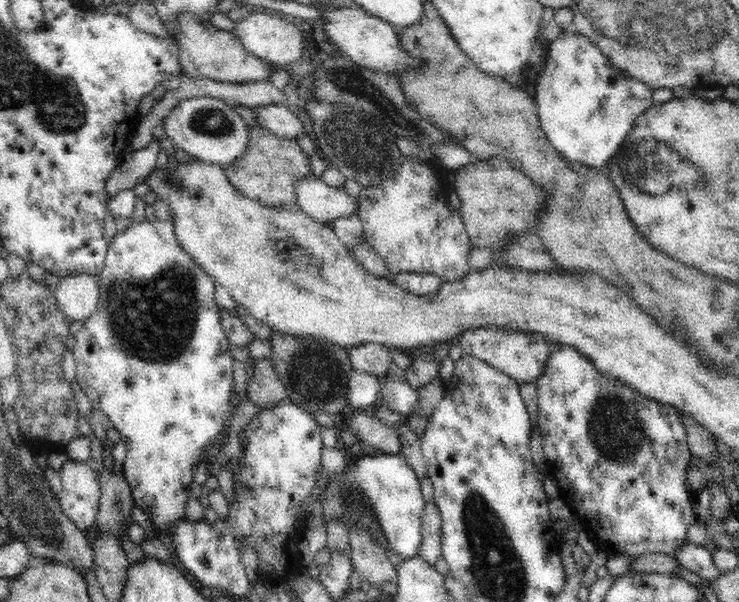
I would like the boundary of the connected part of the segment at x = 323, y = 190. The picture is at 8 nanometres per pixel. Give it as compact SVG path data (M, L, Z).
M304 178L295 184L297 208L316 222L328 224L336 219L358 215L358 204L343 188L330 187L322 179Z

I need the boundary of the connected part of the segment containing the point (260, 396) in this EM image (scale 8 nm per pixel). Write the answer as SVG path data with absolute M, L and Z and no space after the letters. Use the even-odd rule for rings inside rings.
M271 357L254 361L251 366L254 375L247 382L249 401L261 409L270 409L289 400L286 386L282 383Z

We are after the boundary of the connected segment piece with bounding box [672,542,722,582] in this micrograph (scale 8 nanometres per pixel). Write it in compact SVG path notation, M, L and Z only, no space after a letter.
M688 542L672 555L683 568L695 572L706 582L712 582L722 574L719 566L714 564L713 553L702 545Z

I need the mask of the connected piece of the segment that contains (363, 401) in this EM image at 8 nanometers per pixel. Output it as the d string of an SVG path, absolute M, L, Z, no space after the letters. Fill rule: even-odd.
M354 370L348 382L348 411L372 408L380 394L380 379L381 376Z

